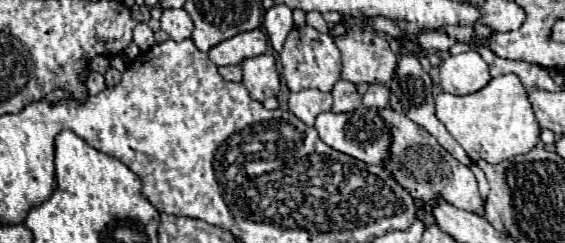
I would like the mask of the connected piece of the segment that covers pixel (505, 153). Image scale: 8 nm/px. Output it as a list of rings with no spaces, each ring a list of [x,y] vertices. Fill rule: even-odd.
[[[502,75],[492,79],[486,87],[482,87],[476,93],[458,97],[458,95],[450,95],[450,93],[440,93],[436,95],[436,117],[444,123],[444,127],[450,131],[450,135],[464,147],[464,151],[470,155],[472,161],[488,161],[492,165],[502,163],[514,155],[522,155],[528,153],[536,147],[538,143],[538,135],[540,135],[540,127],[534,119],[532,113],[532,105],[526,97],[526,89],[520,83],[520,79],[516,75]]]

